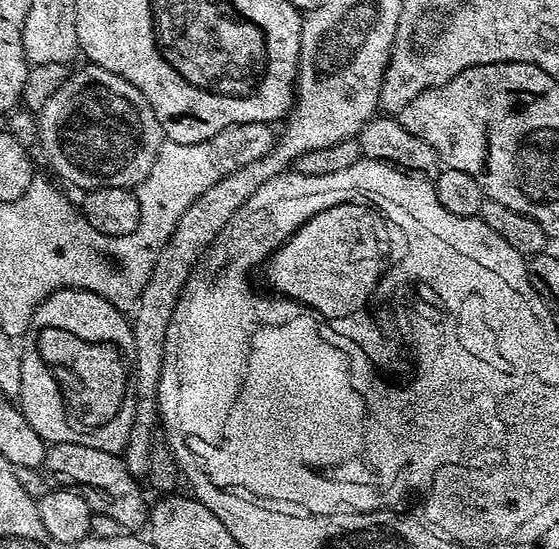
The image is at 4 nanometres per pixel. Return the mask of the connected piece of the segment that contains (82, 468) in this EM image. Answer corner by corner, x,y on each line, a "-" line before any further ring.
53,443
45,450
44,467
61,475
65,484
78,489
95,514
114,517
125,532
139,532
139,527
149,522
150,503
144,500
141,480
126,469
123,458
117,452
90,449
77,443

